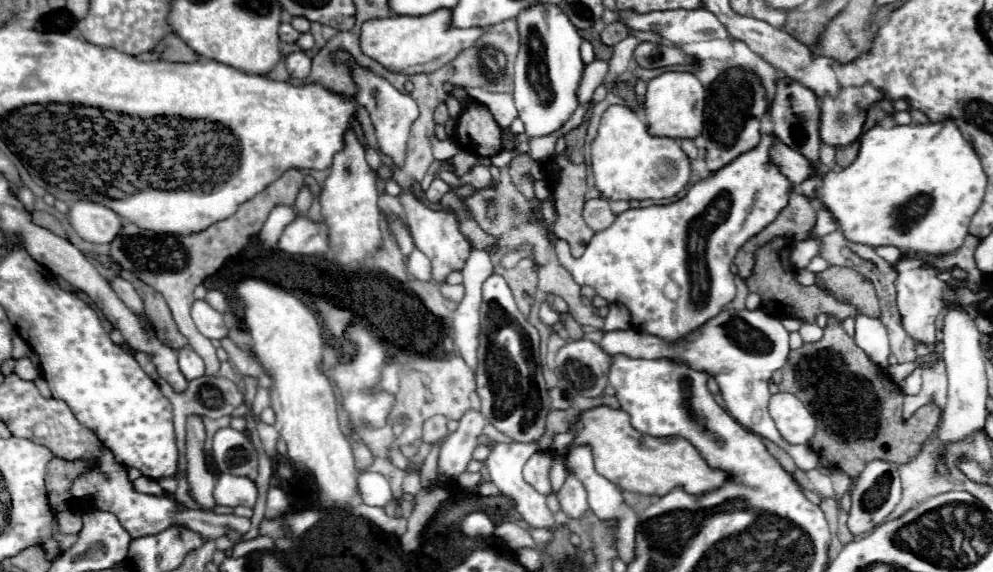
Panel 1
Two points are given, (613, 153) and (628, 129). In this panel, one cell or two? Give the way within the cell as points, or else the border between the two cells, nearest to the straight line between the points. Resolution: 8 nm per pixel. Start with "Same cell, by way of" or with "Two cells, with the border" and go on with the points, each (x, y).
Same cell, by way of (626, 143)

